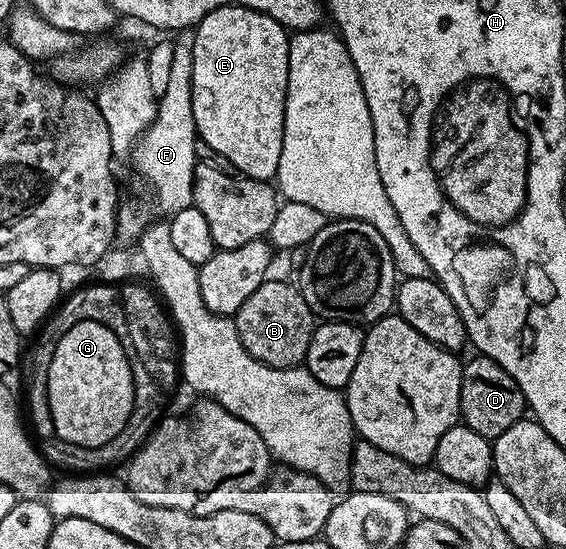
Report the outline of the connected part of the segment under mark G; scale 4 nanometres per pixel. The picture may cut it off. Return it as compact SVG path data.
M87 320L70 326L56 343L48 375L48 405L56 436L79 448L98 448L113 440L134 406L136 380L131 367L125 345L106 325Z

